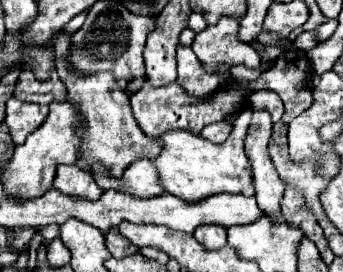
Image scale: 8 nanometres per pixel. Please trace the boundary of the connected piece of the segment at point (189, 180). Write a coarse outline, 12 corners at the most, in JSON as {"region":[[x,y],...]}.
{"region":[[252,106],[224,144],[184,130],[150,160],[164,192],[188,202],[254,196],[244,138]]}

